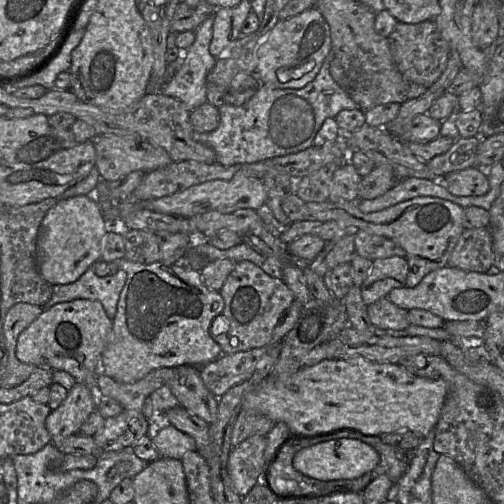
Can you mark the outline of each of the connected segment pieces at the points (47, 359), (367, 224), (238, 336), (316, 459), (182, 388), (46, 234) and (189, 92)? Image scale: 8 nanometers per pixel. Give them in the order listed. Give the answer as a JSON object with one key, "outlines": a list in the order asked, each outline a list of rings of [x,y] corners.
{"outlines":[[[[78,299],[56,304],[43,312],[18,336],[16,356],[19,361],[36,368],[69,373],[76,383],[96,391],[100,359],[111,342],[113,322],[99,301]]],[[[415,197],[373,213],[361,212],[357,203],[350,201],[308,202],[306,207],[314,220],[335,221],[350,231],[365,230],[400,245],[406,252],[405,258],[409,265],[405,283],[408,288],[417,286],[427,274],[447,266],[448,259],[465,230],[464,208],[438,197]]],[[[249,261],[238,262],[220,290],[224,309],[211,325],[210,333],[223,354],[234,354],[271,343],[273,330],[294,302],[294,295],[281,279],[266,274]]],[[[348,437],[330,438],[298,451],[293,457],[293,467],[301,474],[322,480],[355,479],[372,471],[379,463],[377,450],[370,444]]],[[[191,365],[177,367],[177,374],[167,384],[179,404],[208,424],[215,422],[218,414],[219,398],[205,386],[200,368]]],[[[92,196],[58,199],[39,227],[36,242],[39,274],[52,286],[77,281],[92,264],[101,260],[102,245],[109,230],[109,224]]],[[[214,14],[196,29],[193,45],[183,53],[175,73],[160,90],[181,101],[190,112],[207,102],[207,75],[217,61],[209,51],[213,23]]]]}

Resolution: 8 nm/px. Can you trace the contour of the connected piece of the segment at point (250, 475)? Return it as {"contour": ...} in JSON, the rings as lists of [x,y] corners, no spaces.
{"contour":[[[253,435],[230,451],[227,471],[233,489],[240,497],[259,483],[265,448],[266,436]]]}

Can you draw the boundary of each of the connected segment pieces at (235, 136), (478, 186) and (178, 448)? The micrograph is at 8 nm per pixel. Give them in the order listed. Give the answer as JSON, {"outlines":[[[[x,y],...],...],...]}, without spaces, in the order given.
{"outlines":[[[[330,54],[323,61],[315,79],[301,89],[278,89],[261,85],[250,100],[241,106],[224,104],[219,108],[220,124],[209,133],[193,133],[193,139],[214,149],[216,163],[230,167],[239,164],[251,164],[266,159],[285,156],[305,150],[313,146],[315,135],[327,118],[335,118],[342,110],[359,109],[347,91],[339,86],[331,77]]],[[[470,167],[450,173],[438,181],[441,181],[448,192],[455,196],[482,196],[490,188],[485,171]]],[[[159,424],[148,436],[161,458],[181,460],[186,452],[196,451],[195,440],[171,424]]]]}

